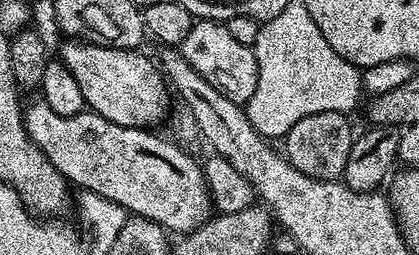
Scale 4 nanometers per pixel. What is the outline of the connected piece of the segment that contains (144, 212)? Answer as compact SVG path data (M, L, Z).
M36 100L36 102L32 102L30 104L27 103L27 105L24 106L24 127L26 128L30 138L38 144L38 148L44 153L46 160L50 160L54 164L54 168L58 168L58 172L62 172L62 176L69 184L73 187L80 186L79 188L94 192L98 196L102 196L106 200L110 200L114 204L118 204L129 215L137 218L145 218L151 222L157 222L158 225L164 227L165 231L171 232L173 235L176 233L176 236L183 236L189 234L192 230L197 230L203 222L208 221L210 215L213 213L214 207L212 205L212 198L208 195L208 189L206 188L203 165L201 165L199 161L195 162L195 160L192 159L186 151L184 151L187 149L185 149L183 145L177 144L171 137L169 137L170 139L159 138L158 135L152 134L156 132L153 132L148 128L114 124L95 112L85 112L83 114L75 114L74 116L58 116L58 112L52 111L51 108L42 100Z

